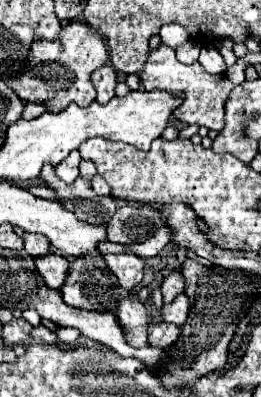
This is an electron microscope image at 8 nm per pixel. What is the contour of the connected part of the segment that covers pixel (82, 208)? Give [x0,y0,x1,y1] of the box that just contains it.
[38,164,118,226]

